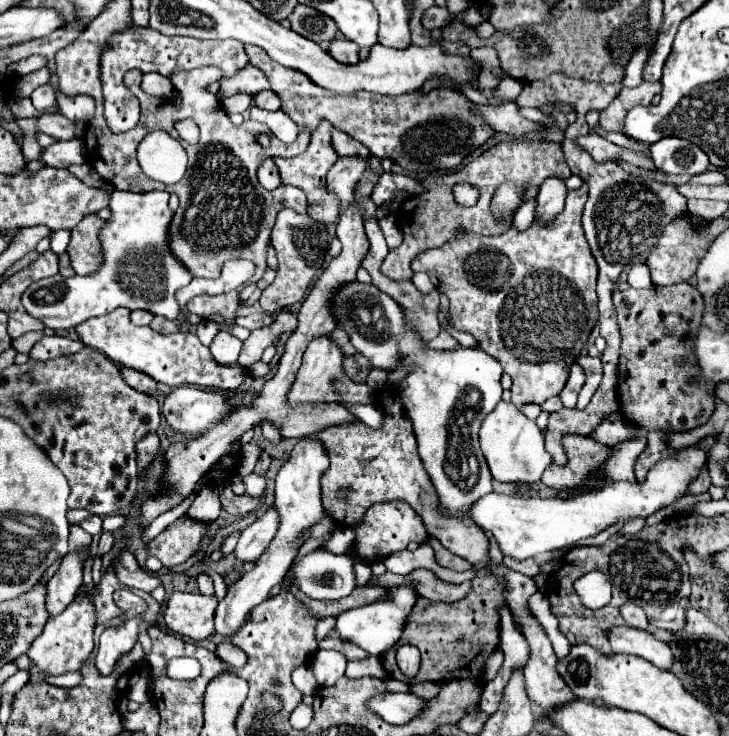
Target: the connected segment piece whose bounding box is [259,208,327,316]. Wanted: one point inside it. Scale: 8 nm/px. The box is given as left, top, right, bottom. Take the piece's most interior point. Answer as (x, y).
(300, 243)

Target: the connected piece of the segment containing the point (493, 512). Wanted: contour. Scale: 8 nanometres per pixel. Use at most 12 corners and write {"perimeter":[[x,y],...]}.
{"perimeter":[[707,450],[643,482],[573,498],[491,492],[473,504],[503,556],[527,560],[653,516],[687,494]]}

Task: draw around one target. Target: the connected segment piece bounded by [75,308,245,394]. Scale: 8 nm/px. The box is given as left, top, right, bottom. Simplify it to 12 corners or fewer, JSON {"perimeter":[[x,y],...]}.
{"perimeter":[[129,310],[75,330],[109,360],[167,386],[237,392],[195,334],[133,326]]}

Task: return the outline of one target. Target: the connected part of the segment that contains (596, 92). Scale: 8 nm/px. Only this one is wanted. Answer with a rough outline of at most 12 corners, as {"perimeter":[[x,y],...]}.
{"perimeter":[[563,74],[523,86],[517,106],[571,104],[577,120],[565,130],[575,140],[591,129],[591,108],[607,108],[621,82],[585,82]]}

